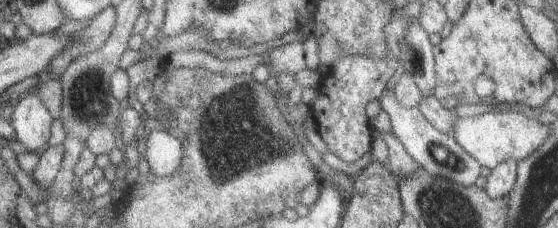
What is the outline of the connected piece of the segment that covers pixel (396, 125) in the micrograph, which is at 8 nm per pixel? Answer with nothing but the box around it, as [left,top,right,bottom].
[377,89,481,186]

